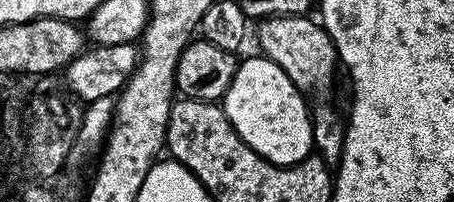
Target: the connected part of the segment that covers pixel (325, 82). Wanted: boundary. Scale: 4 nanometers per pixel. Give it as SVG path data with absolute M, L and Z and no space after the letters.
M311 16L303 17L266 17L255 26L254 37L260 40L259 52L270 58L290 78L296 88L305 95L320 93L332 85L332 76L338 69L338 54L332 36L323 24L311 21Z

